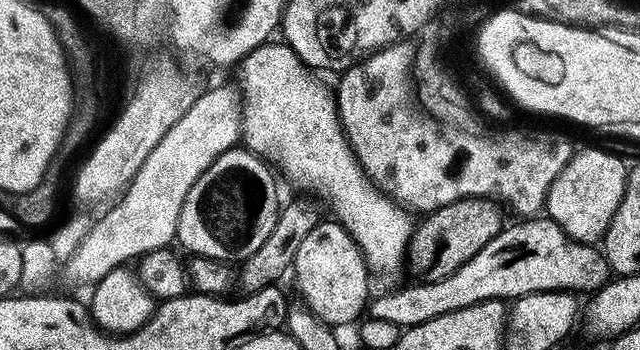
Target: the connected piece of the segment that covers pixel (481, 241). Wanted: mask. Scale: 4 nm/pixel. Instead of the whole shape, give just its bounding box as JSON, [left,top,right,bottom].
[408,196,504,281]

